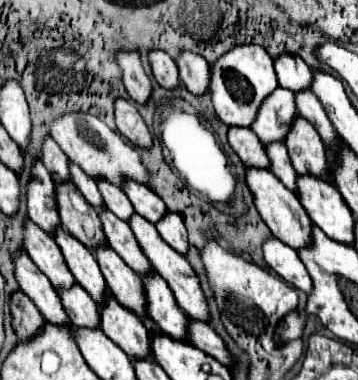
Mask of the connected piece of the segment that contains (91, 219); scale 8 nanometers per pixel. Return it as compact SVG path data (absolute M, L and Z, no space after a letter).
M58 184L58 208L62 228L74 238L78 238L88 250L108 246L96 210L92 210L92 206L84 200L84 196L74 184Z

